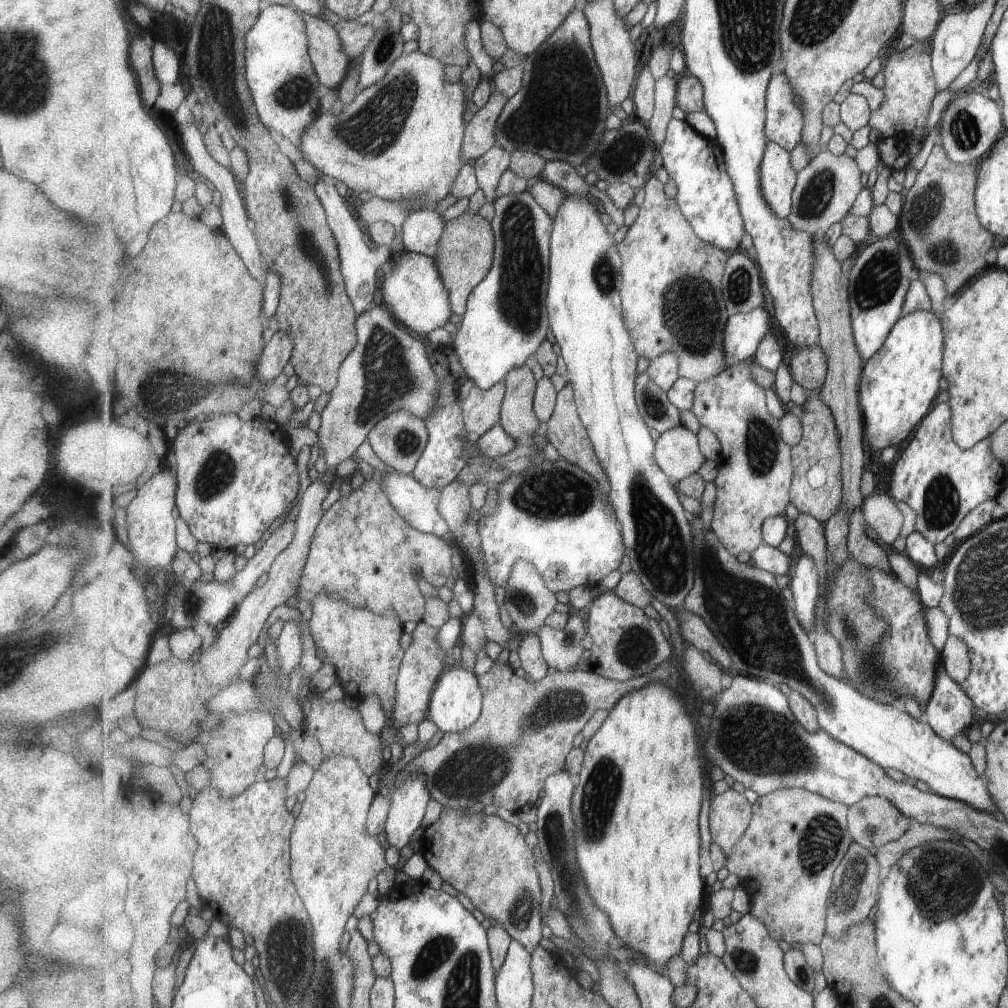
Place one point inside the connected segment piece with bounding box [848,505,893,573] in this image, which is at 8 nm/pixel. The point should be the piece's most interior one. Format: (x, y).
(863, 549)

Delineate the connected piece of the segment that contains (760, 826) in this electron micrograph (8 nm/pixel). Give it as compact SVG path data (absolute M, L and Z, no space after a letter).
M779 789L772 793L759 796L751 804L753 818L745 836L740 838L736 848L728 852L725 868L728 874L739 876L739 880L751 879L755 883L753 903L749 903L750 911L761 919L776 939L789 944L799 942L802 945L813 943L818 945L826 935L826 918L829 892L838 881L840 864L849 847L853 844L853 836L847 828L847 812L849 807L843 803L829 800L827 797L805 789Z

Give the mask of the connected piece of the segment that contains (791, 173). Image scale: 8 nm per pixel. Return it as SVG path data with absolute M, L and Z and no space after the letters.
M768 141L762 160L762 189L775 214L782 219L791 214L793 188L797 184L797 172L791 166L791 154L777 142Z

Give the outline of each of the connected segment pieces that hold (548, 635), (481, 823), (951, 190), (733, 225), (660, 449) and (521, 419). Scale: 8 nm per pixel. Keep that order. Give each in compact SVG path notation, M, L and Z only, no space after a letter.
M571 612L565 628L551 628L546 624L537 632L542 640L542 649L551 666L559 666L559 670L570 673L582 665L581 658L585 654L583 638L587 636L587 623L579 614Z
M444 807L440 817L425 828L422 838L424 857L430 866L441 876L443 882L451 884L465 894L473 905L493 922L501 923L507 932L531 950L543 938L542 882L538 870L534 848L527 844L525 835L513 824L496 815L467 813L453 807Z
M935 142L924 166L918 170L913 185L902 193L903 206L897 231L901 232L904 238L905 247L908 247L914 266L919 272L938 274L943 279L946 296L949 299L955 297L955 292L959 292L959 288L962 288L967 280L978 276L977 272L985 268L983 256L993 244L993 236L981 226L976 215L973 165L975 164L950 161L944 147Z
M672 118L659 152L663 158L663 166L678 184L676 199L683 214L692 223L697 236L732 253L740 250L746 226L736 195L735 183L724 159L723 147L714 141L698 134L687 121Z
M683 425L665 431L656 441L656 459L674 484L695 474L707 460L698 433Z
M524 364L513 369L505 378L506 395L502 402L500 422L513 438L533 436L541 421L534 409L534 398L538 381L533 376L533 370Z

